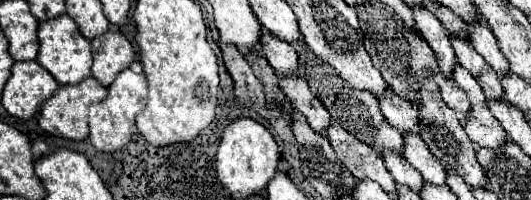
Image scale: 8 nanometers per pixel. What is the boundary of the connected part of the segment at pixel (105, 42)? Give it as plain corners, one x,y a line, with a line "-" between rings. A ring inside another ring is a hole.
109,29
101,37
95,37
91,41
91,51
93,51
91,73
103,87
111,85
115,75
129,67
131,61
135,59
133,45
117,29

